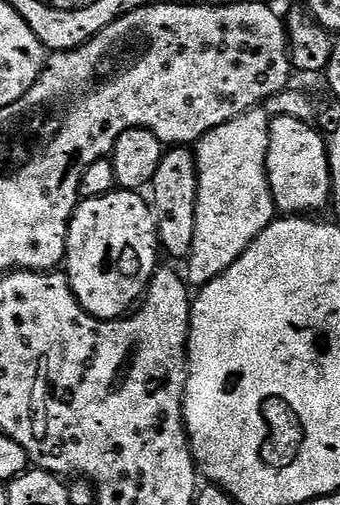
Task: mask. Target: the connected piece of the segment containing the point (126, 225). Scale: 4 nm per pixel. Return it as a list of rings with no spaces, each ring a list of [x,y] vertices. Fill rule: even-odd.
[[[118,189],[102,197],[87,197],[79,200],[66,240],[64,272],[70,278],[76,299],[93,317],[102,321],[117,321],[127,316],[141,302],[155,269],[159,268],[158,224],[154,222],[154,210],[141,192]]]

